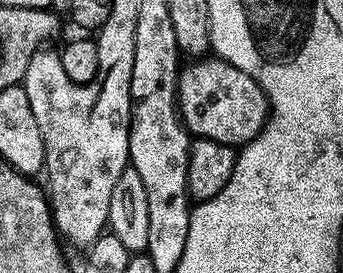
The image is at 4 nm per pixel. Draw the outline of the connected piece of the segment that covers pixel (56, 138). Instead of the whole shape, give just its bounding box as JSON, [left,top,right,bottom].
[22,47,132,249]

